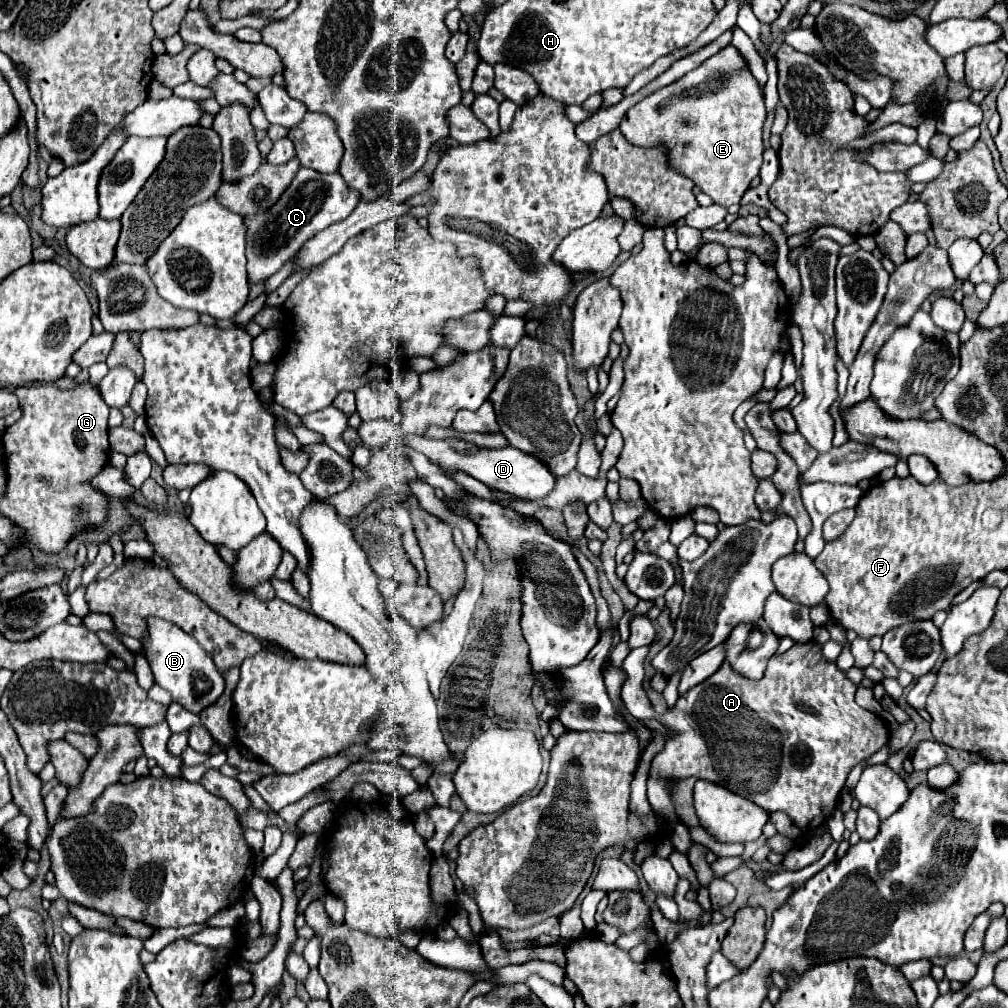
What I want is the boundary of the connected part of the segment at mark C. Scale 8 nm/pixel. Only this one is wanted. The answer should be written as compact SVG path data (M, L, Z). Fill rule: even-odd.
M301 168L291 182L291 186L283 192L283 196L257 216L245 216L247 228L247 272L249 284L263 282L271 278L275 272L283 268L283 264L297 254L301 244L325 230L329 224L345 220L359 202L359 194L347 188L345 180L339 172L321 174L309 168Z

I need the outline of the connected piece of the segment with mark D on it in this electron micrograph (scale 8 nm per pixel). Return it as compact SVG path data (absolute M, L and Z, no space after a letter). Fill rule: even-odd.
M407 436L407 444L425 454L429 458L429 462L441 466L445 472L453 474L453 472L465 472L469 476L473 476L475 480L483 482L487 488L491 490L499 490L511 496L519 496L519 498L529 498L529 500L537 500L547 496L553 486L555 486L555 476L547 470L547 466L543 462L539 462L537 458L505 446L505 448L475 448L469 450L465 454L457 452L453 446L449 446L445 440L435 440L435 438L425 438L425 436Z

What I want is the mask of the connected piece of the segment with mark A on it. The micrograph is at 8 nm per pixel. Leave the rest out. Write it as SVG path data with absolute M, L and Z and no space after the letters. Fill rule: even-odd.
M815 642L795 644L785 654L775 654L761 680L749 680L733 672L725 662L709 680L681 694L675 708L665 714L651 714L651 718L657 718L675 732L663 752L659 752L651 762L647 798L653 812L665 820L673 820L669 780L695 776L721 784L765 810L783 810L801 830L825 824L853 766L881 750L889 738L887 722L861 708L855 702L855 690L857 686L837 668L835 662L823 658L821 648Z

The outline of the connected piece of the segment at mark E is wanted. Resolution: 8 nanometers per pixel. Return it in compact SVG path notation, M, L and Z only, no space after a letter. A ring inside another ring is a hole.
M733 46L723 48L709 60L705 60L699 68L687 72L677 82L649 94L635 106L631 106L625 112L623 122L619 124L619 130L623 136L637 146L651 148L651 146L665 146L669 150L669 166L681 172L683 176L691 178L707 196L713 198L715 204L721 204L725 208L739 204L741 196L749 188L749 182L759 176L759 168L763 162L763 140L761 140L761 128L765 122L765 104L761 90L751 76L747 68L747 76L735 74L739 70L745 70L745 60L741 60L739 52Z

